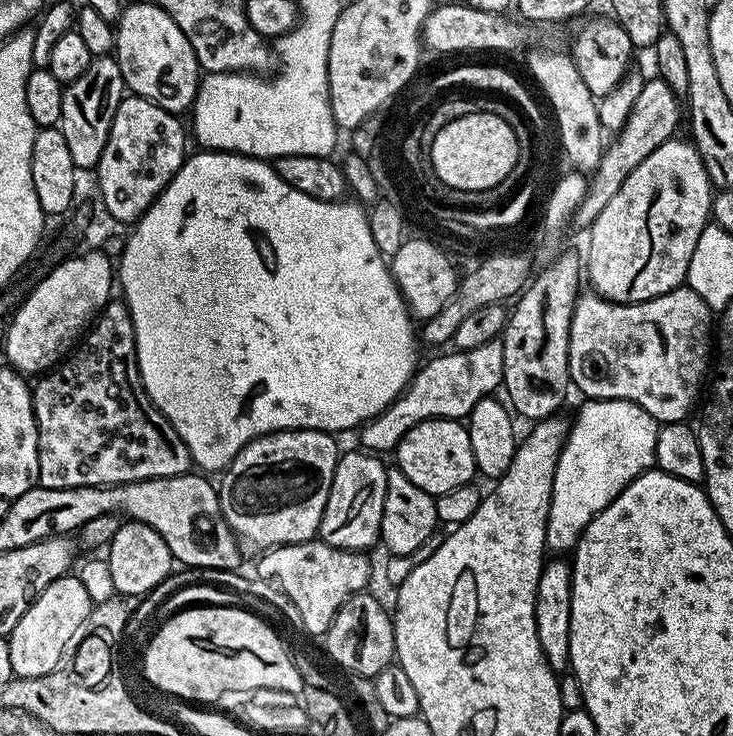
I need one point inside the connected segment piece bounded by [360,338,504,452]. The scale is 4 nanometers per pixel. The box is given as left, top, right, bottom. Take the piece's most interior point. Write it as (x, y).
(448, 387)

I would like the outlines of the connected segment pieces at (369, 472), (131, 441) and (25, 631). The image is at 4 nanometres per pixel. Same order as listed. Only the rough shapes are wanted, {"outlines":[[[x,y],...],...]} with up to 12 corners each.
{"outlines":[[[367,451],[336,461],[319,539],[380,540],[389,469]],[[129,309],[35,385],[39,487],[189,471]],[[79,575],[43,588],[7,637],[13,677],[61,667],[94,601]]]}

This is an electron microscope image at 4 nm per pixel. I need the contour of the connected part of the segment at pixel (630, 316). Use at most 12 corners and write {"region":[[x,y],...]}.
{"region":[[577,297],[569,379],[660,424],[689,419],[711,305]]}

